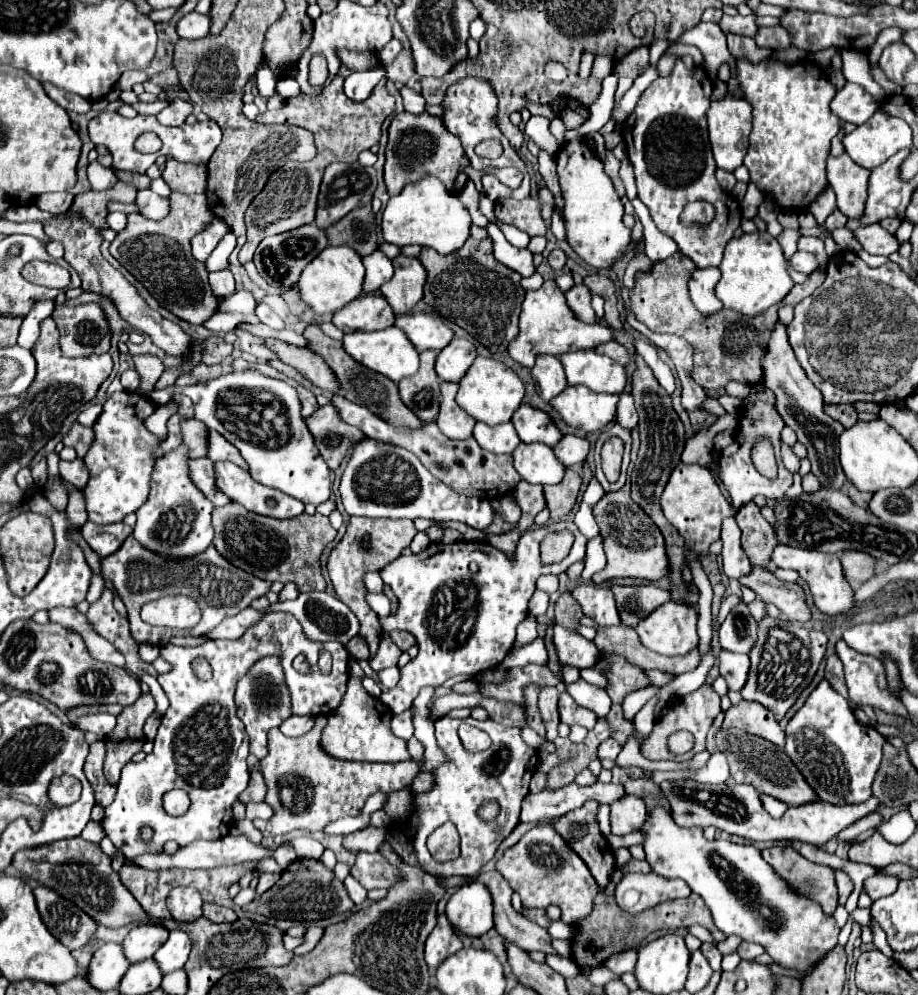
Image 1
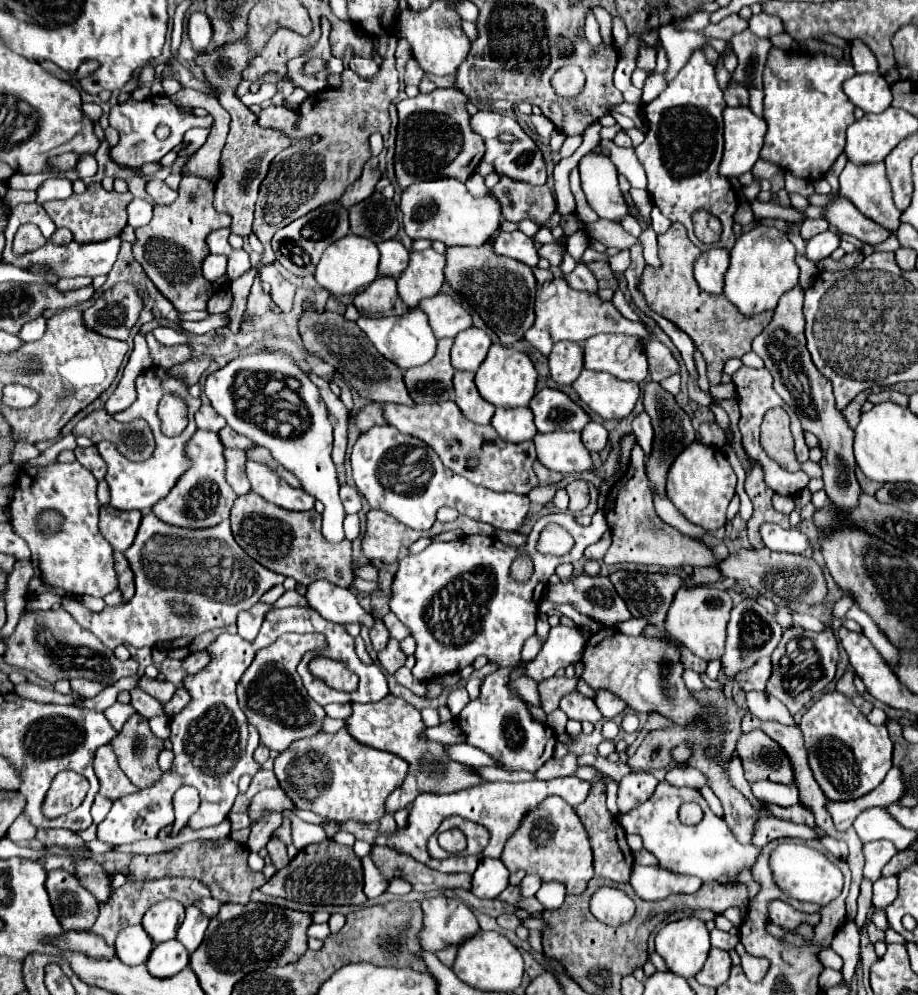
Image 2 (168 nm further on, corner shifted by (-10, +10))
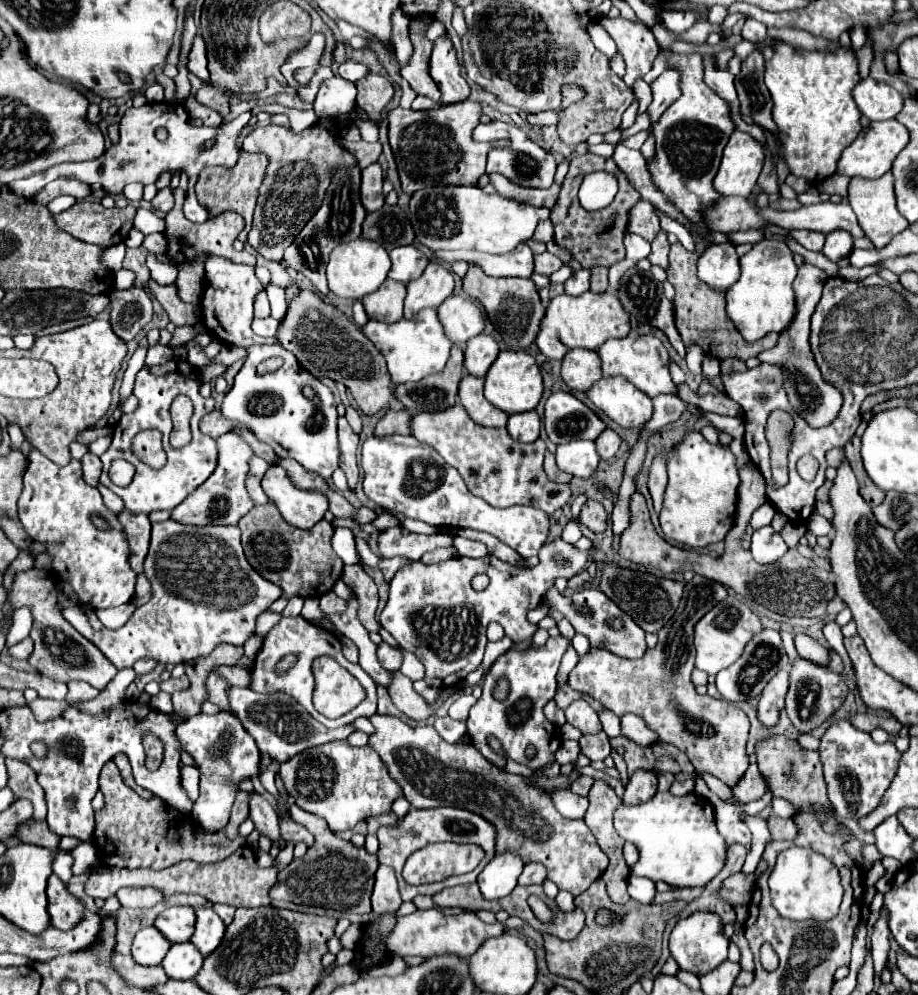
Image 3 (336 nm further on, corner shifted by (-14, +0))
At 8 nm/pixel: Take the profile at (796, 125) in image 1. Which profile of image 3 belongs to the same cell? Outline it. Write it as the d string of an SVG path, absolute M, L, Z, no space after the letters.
M785 42L777 44L775 56L765 68L765 84L773 98L773 120L779 128L783 158L791 174L817 184L837 172L841 152L861 132L861 112L851 96L859 80L853 50L803 54Z

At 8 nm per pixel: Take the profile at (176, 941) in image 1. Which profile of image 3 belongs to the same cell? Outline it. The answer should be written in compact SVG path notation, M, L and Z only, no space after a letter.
M211 908L197 910L195 932L189 938L189 942L195 944L203 956L211 954L211 950L215 950L215 946L219 946L223 934L225 934L225 924Z

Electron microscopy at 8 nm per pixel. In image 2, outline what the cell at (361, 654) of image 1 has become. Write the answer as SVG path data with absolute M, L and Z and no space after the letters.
M377 618L375 620L375 626L371 628L371 642L373 642L373 648L379 652L379 650L383 650L385 646L387 646L387 642L389 642L389 632L387 632L387 628L385 628L385 624Z

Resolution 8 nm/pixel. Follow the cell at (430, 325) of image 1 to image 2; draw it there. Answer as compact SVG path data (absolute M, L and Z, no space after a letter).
M439 292L433 298L421 300L419 308L427 312L429 324L437 338L455 338L459 332L471 326L471 314L449 294Z

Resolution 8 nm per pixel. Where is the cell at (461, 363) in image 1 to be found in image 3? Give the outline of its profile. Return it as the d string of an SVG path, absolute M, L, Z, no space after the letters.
M479 334L479 336L475 336L475 338L471 338L467 342L467 348L465 348L465 370L471 376L485 378L489 366L497 358L497 354L499 354L497 342L491 336L487 336L487 334Z

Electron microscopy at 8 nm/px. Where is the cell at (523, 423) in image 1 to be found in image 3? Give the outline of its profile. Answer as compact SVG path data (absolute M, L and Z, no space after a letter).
M555 392L547 398L543 424L553 444L595 440L605 430L605 424L597 414L569 392Z

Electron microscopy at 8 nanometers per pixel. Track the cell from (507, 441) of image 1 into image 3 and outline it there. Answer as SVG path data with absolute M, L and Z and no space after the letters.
M535 410L511 414L507 420L507 430L509 430L509 436L517 442L525 442L525 444L535 442L541 432L541 420Z

